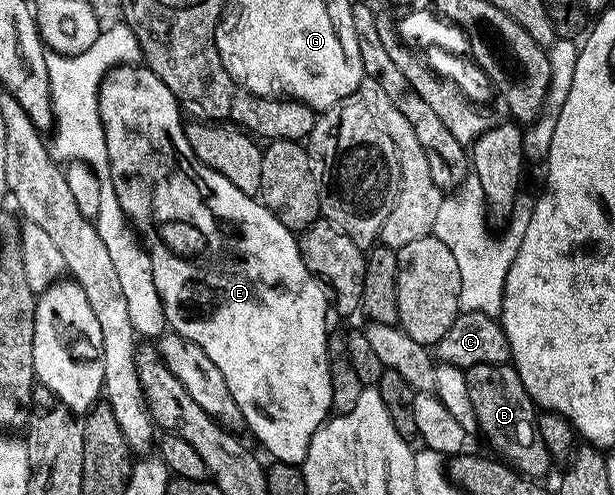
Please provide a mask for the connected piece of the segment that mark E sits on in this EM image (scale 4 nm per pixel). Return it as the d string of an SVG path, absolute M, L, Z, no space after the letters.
M147 65L114 66L100 83L98 109L102 114L101 123L105 129L110 182L121 203L121 209L127 215L127 222L138 232L152 262L154 285L157 286L158 297L164 306L167 326L175 334L194 341L194 345L198 345L198 349L202 349L202 353L206 353L206 357L210 357L210 361L218 365L222 377L226 377L226 386L230 389L234 401L238 401L238 409L242 409L245 428L249 432L252 430L253 437L273 455L271 458L278 463L303 464L314 433L329 418L332 411L330 363L326 349L330 322L327 315L330 315L330 306L324 291L325 285L312 275L306 267L306 261L302 259L297 236L290 229L286 229L286 225L282 225L278 217L271 215L259 198L242 193L242 189L238 189L238 185L230 185L230 181L226 181L222 173L198 161L184 132L185 120L180 119L180 104L177 103L174 93L170 93L170 89L162 85L162 81Z

